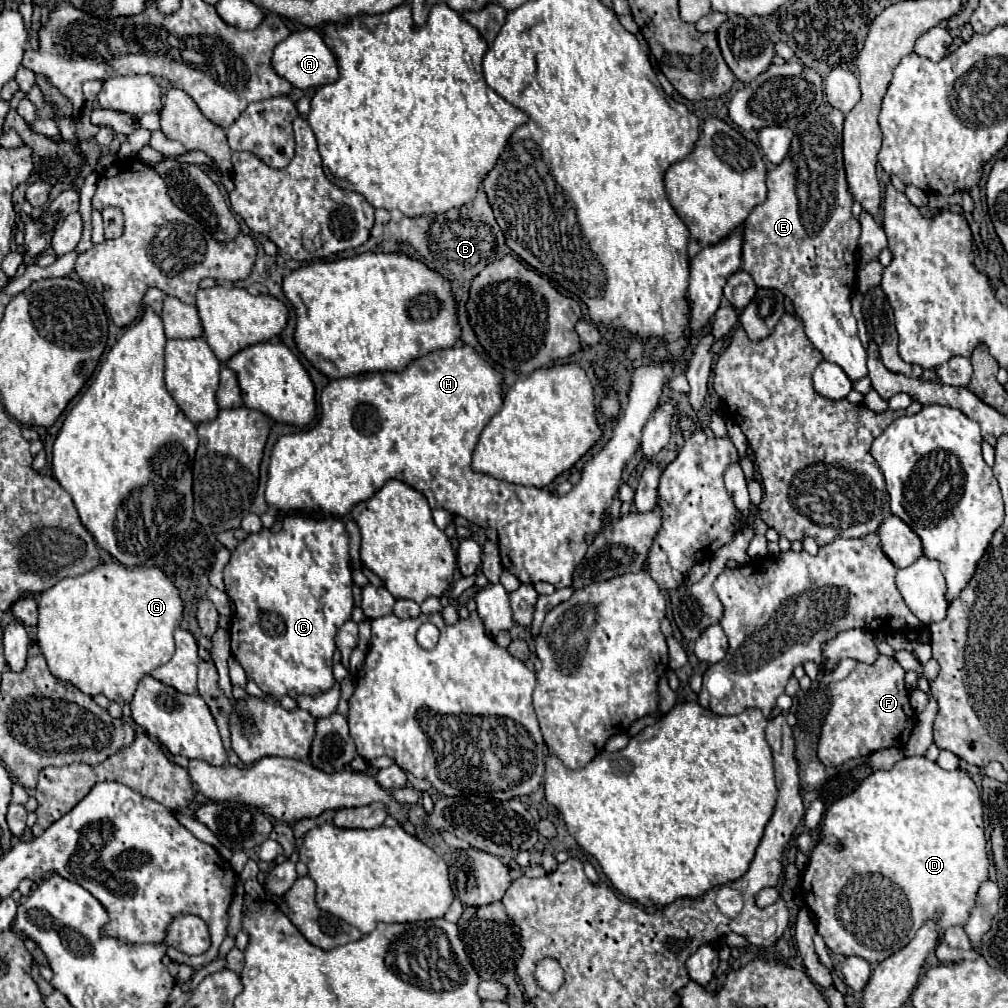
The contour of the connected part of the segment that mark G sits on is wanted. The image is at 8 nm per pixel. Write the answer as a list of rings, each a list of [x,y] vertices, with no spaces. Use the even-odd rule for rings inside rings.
[[[113,561],[101,563],[83,575],[61,579],[41,593],[37,643],[41,645],[49,671],[57,679],[75,685],[85,695],[103,693],[109,701],[125,705],[133,699],[137,681],[173,657],[173,631],[179,627],[181,619],[183,601],[179,589],[159,567],[125,567]]]

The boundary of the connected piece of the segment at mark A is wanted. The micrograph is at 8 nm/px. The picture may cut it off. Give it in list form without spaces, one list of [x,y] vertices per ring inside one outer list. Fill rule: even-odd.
[[[313,29],[295,31],[287,39],[283,39],[275,47],[271,63],[273,63],[273,69],[277,71],[277,75],[281,75],[283,79],[287,79],[297,89],[323,87],[327,83],[333,83],[337,79],[337,75],[339,75],[335,55],[327,49],[327,45],[323,43],[321,35],[317,31],[313,31]]]

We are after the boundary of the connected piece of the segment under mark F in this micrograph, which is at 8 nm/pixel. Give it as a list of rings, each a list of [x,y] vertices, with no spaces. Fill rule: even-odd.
[[[885,655],[877,663],[857,663],[855,671],[841,681],[829,683],[831,709],[821,727],[817,757],[823,765],[843,765],[855,757],[867,757],[873,751],[889,747],[905,747],[913,729],[915,713],[909,705],[909,691],[905,689],[903,667]],[[907,723],[907,739],[905,739]]]

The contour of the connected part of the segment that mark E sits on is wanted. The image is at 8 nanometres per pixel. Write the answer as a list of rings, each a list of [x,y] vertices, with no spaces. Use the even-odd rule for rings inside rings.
[[[831,105],[817,107],[815,113],[805,117],[795,131],[791,149],[783,163],[767,173],[767,201],[757,205],[743,225],[743,269],[753,277],[757,287],[781,289],[787,293],[795,307],[795,315],[803,321],[805,335],[823,353],[825,361],[837,363],[847,377],[855,383],[867,375],[867,353],[857,337],[857,323],[851,313],[851,295],[857,279],[857,247],[859,247],[859,221],[851,213],[853,197],[849,193],[845,167],[843,167],[843,113]],[[791,261],[789,269],[783,271],[785,263]]]

